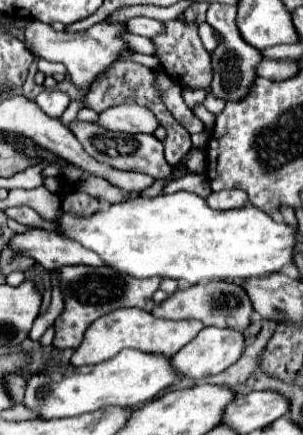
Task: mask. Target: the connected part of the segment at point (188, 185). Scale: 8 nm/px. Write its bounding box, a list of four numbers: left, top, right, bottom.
[164,172,212,198]

